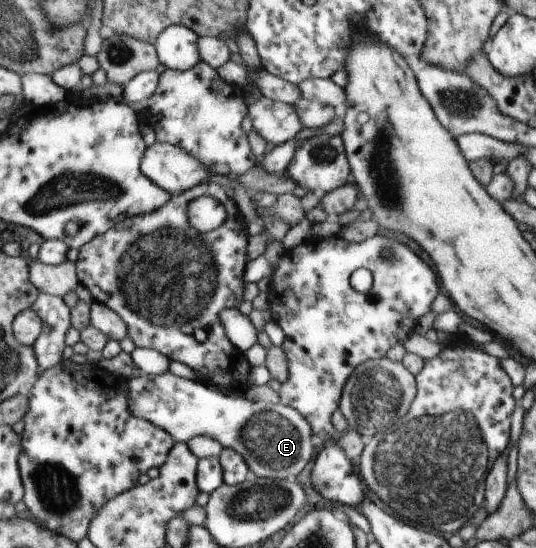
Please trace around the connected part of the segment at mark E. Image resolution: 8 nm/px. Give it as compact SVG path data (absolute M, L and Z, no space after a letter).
M168 372L127 380L128 405L137 418L144 418L168 431L176 442L189 442L198 436L210 436L223 448L235 450L252 470L256 478L293 480L295 475L307 465L311 457L309 433L312 433L305 417L295 409L278 403L272 405L261 401L247 401L242 395L224 395L215 386L205 381L189 380Z

